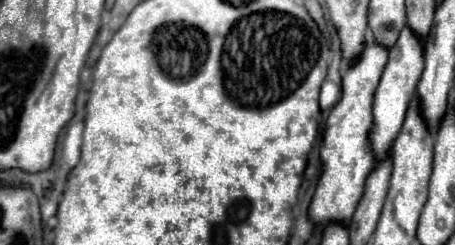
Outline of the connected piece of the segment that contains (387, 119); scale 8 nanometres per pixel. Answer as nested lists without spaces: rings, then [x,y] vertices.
[[[404,28],[398,36],[398,44],[390,48],[388,64],[384,68],[384,74],[374,94],[374,108],[372,108],[374,128],[370,132],[370,146],[372,146],[376,160],[382,160],[382,156],[388,154],[394,138],[398,136],[408,104],[416,92],[416,84],[420,80],[422,70],[424,70],[424,44],[418,44],[418,40],[414,40],[414,32],[410,32],[410,28]]]

